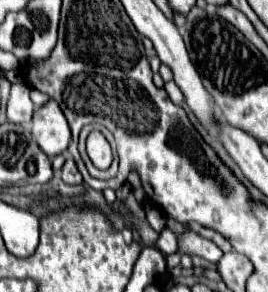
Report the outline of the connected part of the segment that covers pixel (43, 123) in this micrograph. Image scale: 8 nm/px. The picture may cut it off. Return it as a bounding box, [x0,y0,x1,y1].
[32,100,70,158]

